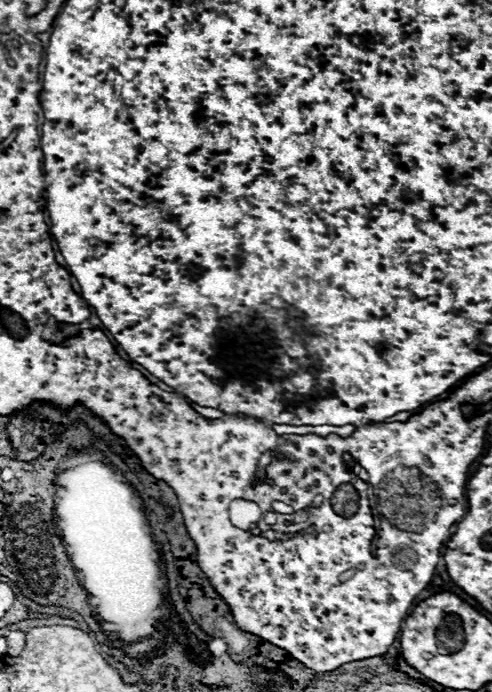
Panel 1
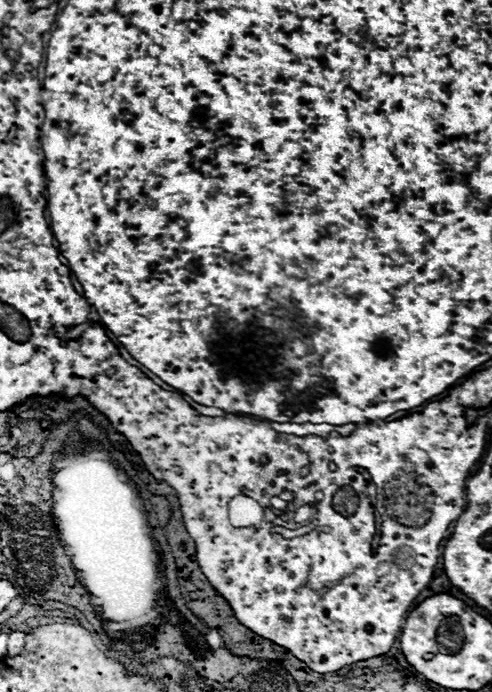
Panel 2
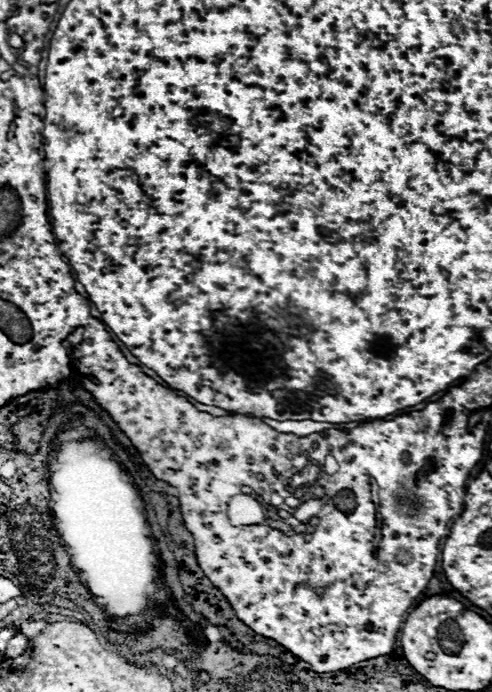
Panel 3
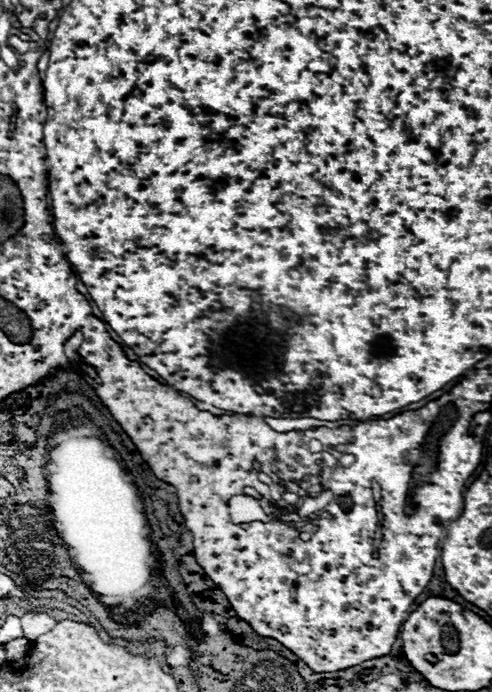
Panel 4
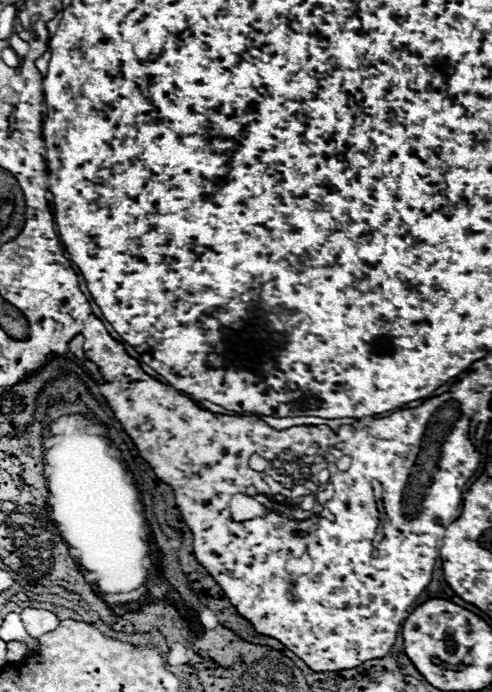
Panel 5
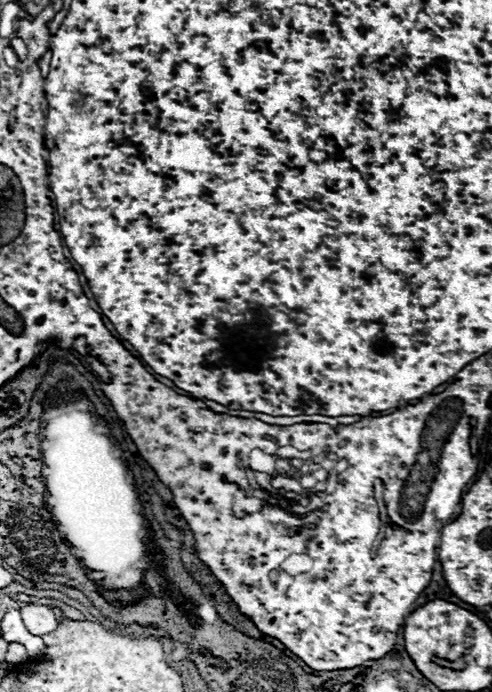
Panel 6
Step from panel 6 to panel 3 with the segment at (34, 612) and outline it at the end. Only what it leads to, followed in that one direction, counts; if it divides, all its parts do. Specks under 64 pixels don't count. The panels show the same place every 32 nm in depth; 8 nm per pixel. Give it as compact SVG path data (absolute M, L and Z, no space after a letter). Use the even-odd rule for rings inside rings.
M28 618L28 620L22 620L22 634L26 636L26 638L34 638L36 634L40 634L44 628L48 628L52 622L48 622L48 620L32 620L32 618Z

